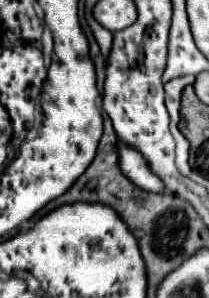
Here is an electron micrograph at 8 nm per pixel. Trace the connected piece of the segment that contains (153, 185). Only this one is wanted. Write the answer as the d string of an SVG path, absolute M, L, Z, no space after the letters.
M118 140L118 166L122 174L130 178L130 182L136 184L138 188L152 194L164 192L164 182L150 170L146 158L132 146L126 146L126 142L122 140Z

